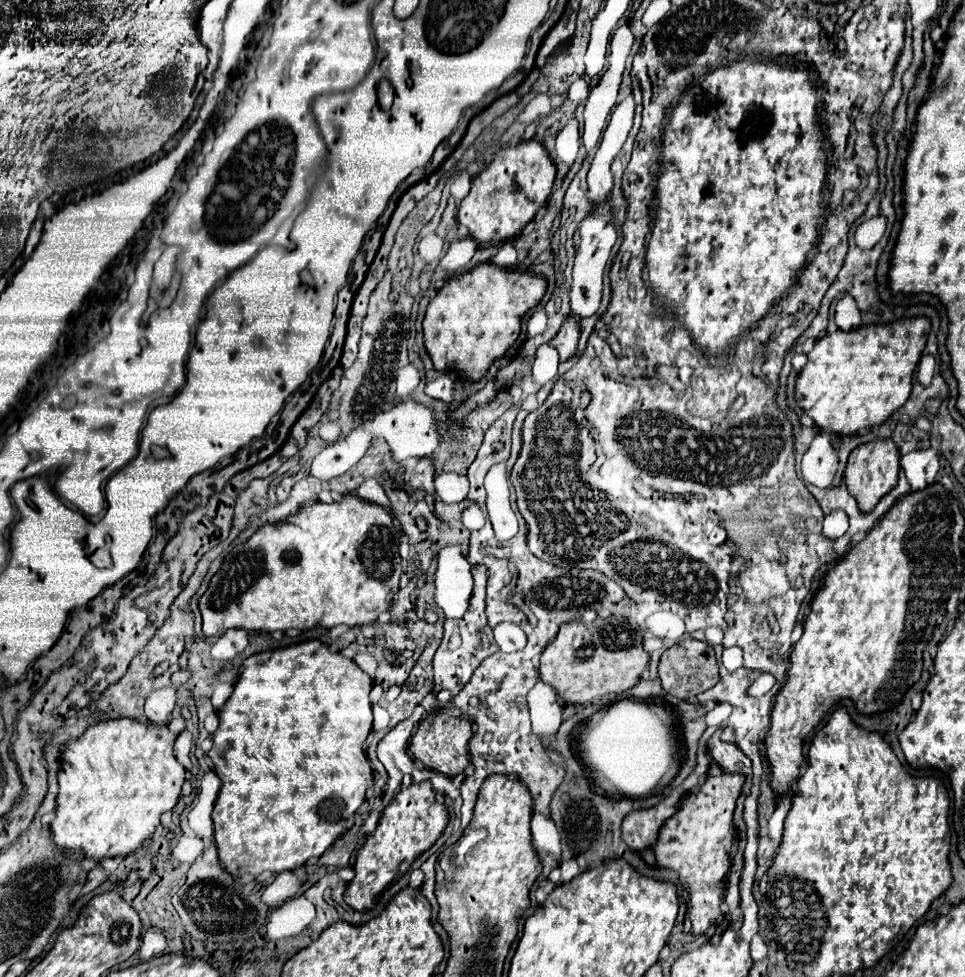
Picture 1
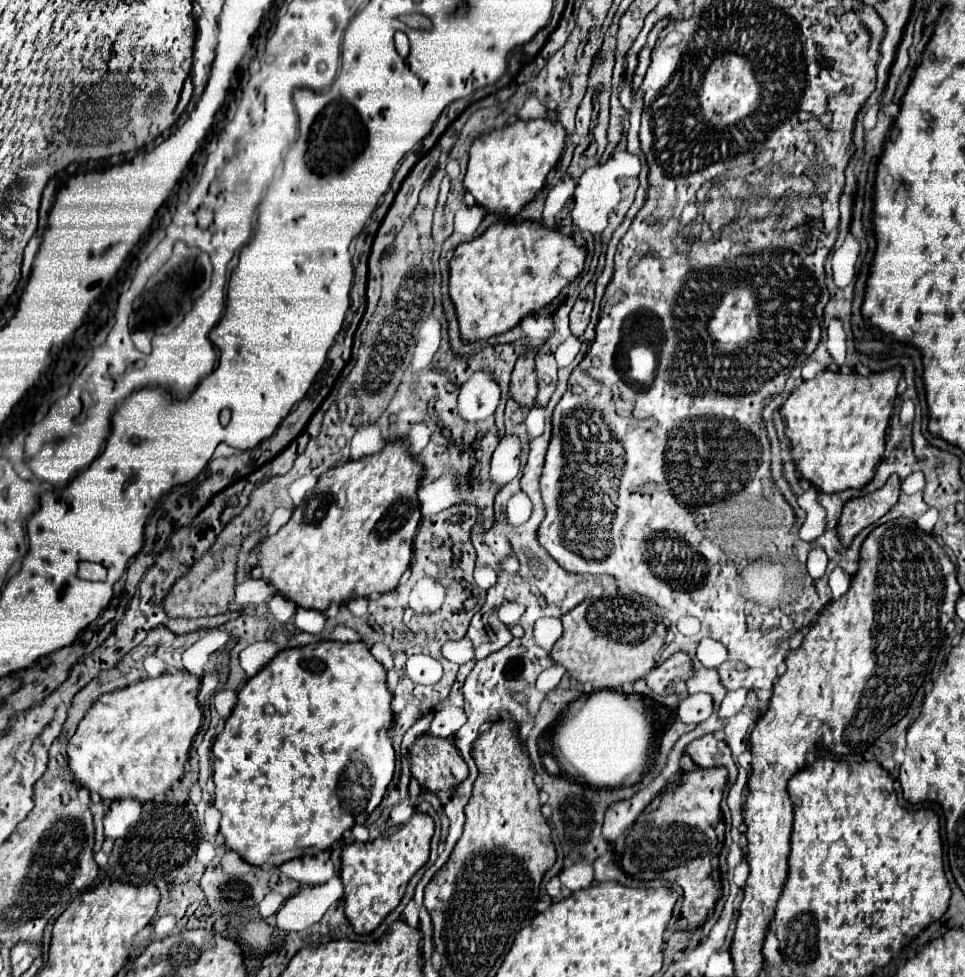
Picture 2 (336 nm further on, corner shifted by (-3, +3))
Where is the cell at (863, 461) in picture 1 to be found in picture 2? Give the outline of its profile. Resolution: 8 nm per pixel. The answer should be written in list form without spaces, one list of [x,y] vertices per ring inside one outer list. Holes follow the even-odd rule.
[[[892,475],[886,485],[872,495],[852,499],[844,505],[842,515],[838,519],[838,537],[844,547],[852,543],[852,539],[868,525],[874,525],[882,515],[886,515],[900,497],[900,479]]]

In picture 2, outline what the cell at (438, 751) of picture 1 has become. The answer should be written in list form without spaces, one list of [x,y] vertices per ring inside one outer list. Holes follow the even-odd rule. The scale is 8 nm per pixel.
[[[422,735],[412,745],[412,749],[408,753],[408,759],[410,759],[412,777],[416,777],[416,781],[420,783],[420,787],[426,789],[426,791],[430,791],[430,793],[452,789],[452,787],[460,785],[468,777],[468,765],[460,757],[460,753],[458,753],[452,737],[440,739],[440,737],[432,737],[432,735]]]

